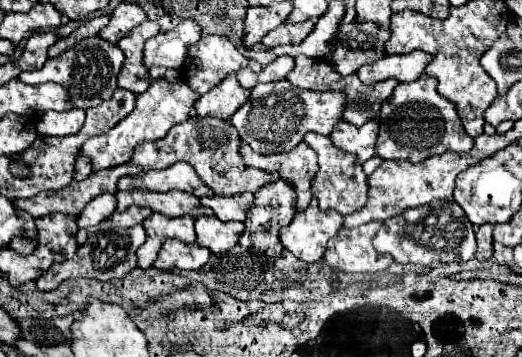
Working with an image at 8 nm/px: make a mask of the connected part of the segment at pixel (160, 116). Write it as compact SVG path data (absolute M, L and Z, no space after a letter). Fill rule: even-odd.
M155 79L155 81L151 81L151 85L145 93L137 95L137 103L135 103L133 113L127 115L121 123L117 123L109 133L91 137L83 145L81 153L87 153L91 157L93 171L123 165L125 161L131 159L135 145L139 145L145 139L163 139L173 125L187 121L191 107L197 99L199 99L199 95L183 79L179 79L177 83L171 83L167 79Z

